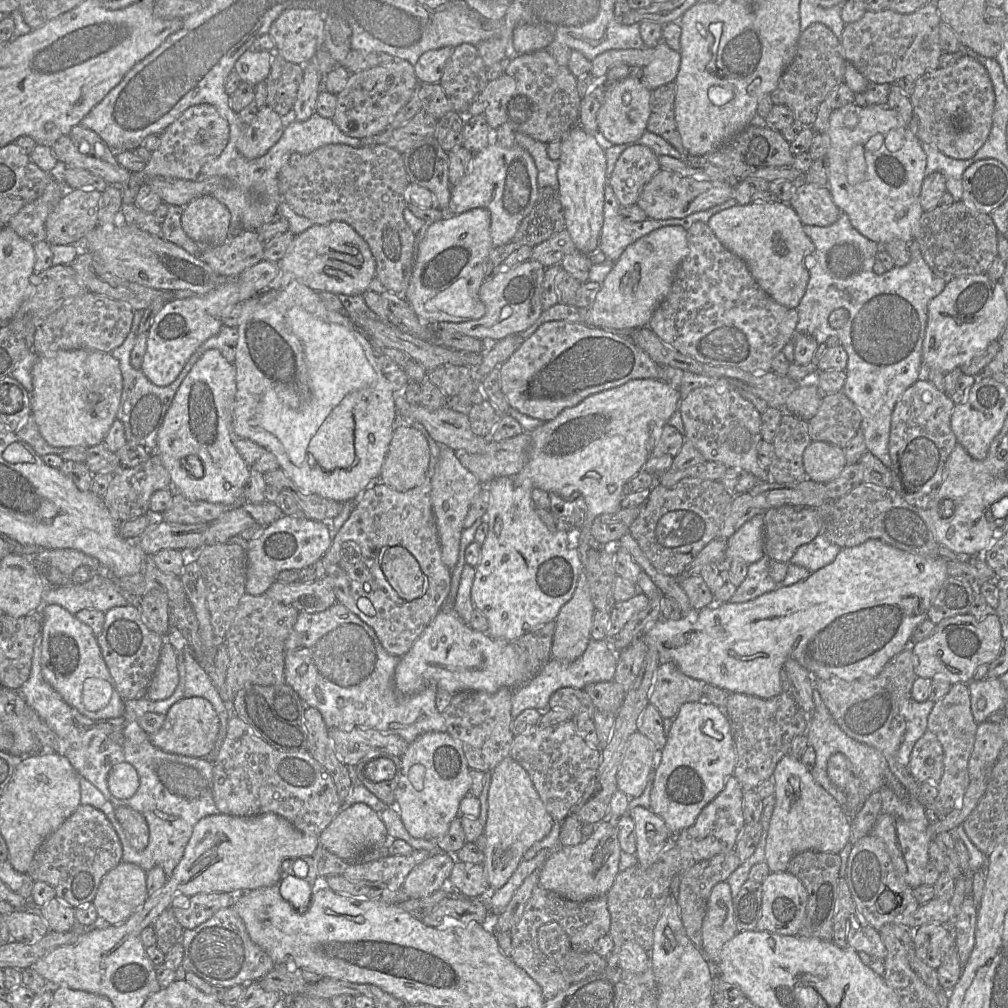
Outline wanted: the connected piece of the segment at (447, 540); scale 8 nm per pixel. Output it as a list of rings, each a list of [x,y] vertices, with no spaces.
[[[444,444],[439,445],[438,462],[431,479],[431,502],[441,544],[442,560],[452,572],[458,560],[464,520],[472,502],[481,491],[483,484],[471,471],[463,466],[455,450]]]

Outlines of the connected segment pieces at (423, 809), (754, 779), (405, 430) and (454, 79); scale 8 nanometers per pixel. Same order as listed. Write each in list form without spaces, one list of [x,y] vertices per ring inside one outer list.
[[[427,732],[416,738],[401,756],[395,790],[395,800],[407,832],[414,838],[433,841],[445,835],[452,820],[460,815],[460,802],[469,794],[470,787],[470,768],[457,740],[448,732]]]
[[[785,691],[771,699],[731,693],[724,712],[731,726],[737,752],[733,775],[743,790],[755,790],[761,782],[772,778],[778,762],[790,752],[794,739],[806,734],[807,730],[807,715],[794,697]]]
[[[411,425],[394,430],[381,469],[381,482],[396,491],[407,491],[424,482],[430,449],[424,435]]]
[[[462,43],[454,48],[440,80],[454,111],[467,114],[474,98],[489,82],[487,71],[476,45]]]

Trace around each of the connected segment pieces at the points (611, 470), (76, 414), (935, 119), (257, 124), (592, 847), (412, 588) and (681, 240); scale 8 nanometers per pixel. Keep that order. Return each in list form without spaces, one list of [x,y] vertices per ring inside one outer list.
[[[632,379],[590,395],[530,433],[528,460],[523,469],[512,476],[515,485],[531,480],[534,487],[558,494],[567,501],[583,497],[587,515],[576,544],[582,540],[583,545],[600,548],[603,545],[591,534],[594,519],[621,509],[625,485],[644,470],[662,428],[680,401],[679,390],[661,379]]]
[[[60,350],[52,356],[39,357],[32,369],[31,415],[42,437],[53,447],[91,447],[103,440],[116,419],[123,379],[119,361],[110,353],[95,350]]]
[[[962,56],[944,68],[924,73],[915,81],[914,92],[910,96],[913,116],[918,119],[917,138],[948,157],[966,160],[972,158],[987,141],[995,105],[995,93],[992,81],[985,67],[970,56]]]
[[[269,106],[259,109],[251,123],[245,124],[237,141],[238,151],[247,159],[265,155],[281,138],[285,126],[285,118]]]
[[[602,820],[594,833],[575,846],[558,847],[540,868],[539,885],[571,901],[582,902],[606,896],[617,874],[621,848],[616,821]]]
[[[403,546],[388,548],[381,559],[381,568],[398,595],[411,601],[427,590],[427,579],[419,562]]]
[[[681,226],[662,227],[629,245],[601,283],[594,303],[588,308],[584,324],[609,331],[632,332],[647,327],[654,312],[670,292],[678,268],[688,253],[687,230]]]

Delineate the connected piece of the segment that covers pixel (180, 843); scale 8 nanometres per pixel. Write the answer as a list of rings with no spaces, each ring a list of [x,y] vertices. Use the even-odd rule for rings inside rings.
[[[42,627],[35,636],[31,671],[19,688],[27,705],[57,735],[57,752],[65,756],[80,779],[80,803],[90,805],[105,814],[122,845],[122,862],[132,863],[145,872],[155,866],[163,868],[169,878],[183,857],[195,825],[204,817],[219,814],[213,798],[213,762],[203,758],[171,754],[155,747],[137,723],[137,718],[148,713],[165,715],[169,708],[184,698],[185,671],[178,654],[179,682],[174,693],[165,700],[153,701],[146,696],[127,700],[120,718],[96,721],[68,705],[61,695],[43,678],[40,658]],[[119,763],[129,763],[137,771],[139,787],[128,799],[118,799],[108,788],[108,774]],[[126,806],[143,815],[149,829],[149,841],[142,851],[135,850],[126,838],[116,818],[116,808]]]

